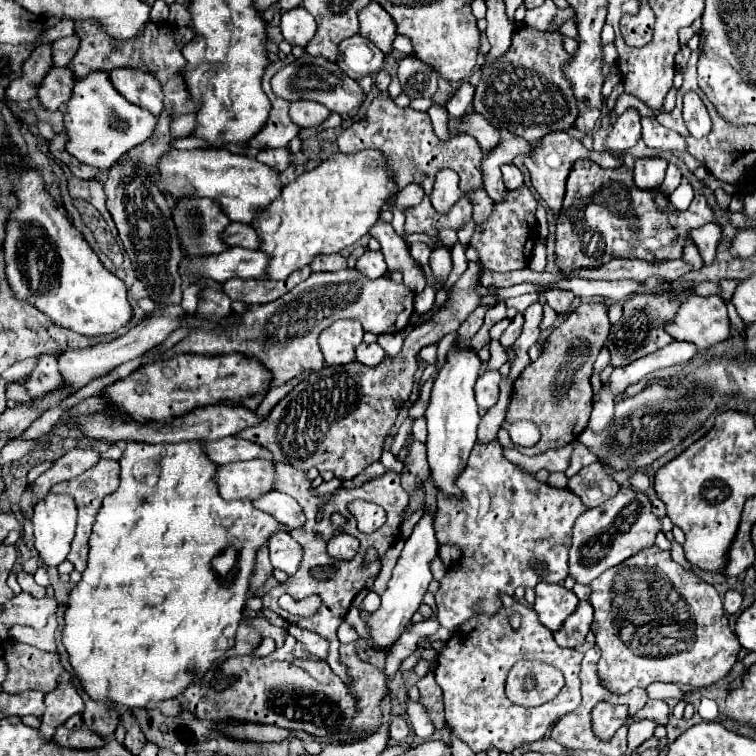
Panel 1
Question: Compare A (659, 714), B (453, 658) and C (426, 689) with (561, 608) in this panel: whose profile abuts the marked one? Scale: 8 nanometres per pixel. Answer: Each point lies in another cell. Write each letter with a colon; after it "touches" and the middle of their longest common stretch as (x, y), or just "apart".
A: apart
B: touches (540, 620)
C: apart

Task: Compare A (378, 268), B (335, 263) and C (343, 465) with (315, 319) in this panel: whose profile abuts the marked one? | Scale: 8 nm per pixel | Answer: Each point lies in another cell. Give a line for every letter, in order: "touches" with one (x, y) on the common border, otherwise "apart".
A: touches (363, 273)
B: touches (330, 271)
C: touches (318, 369)

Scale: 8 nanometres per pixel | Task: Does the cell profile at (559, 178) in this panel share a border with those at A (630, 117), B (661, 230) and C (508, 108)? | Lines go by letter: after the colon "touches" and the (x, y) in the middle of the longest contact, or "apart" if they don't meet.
A: touches (611, 154)
B: touches (569, 173)
C: touches (552, 133)

